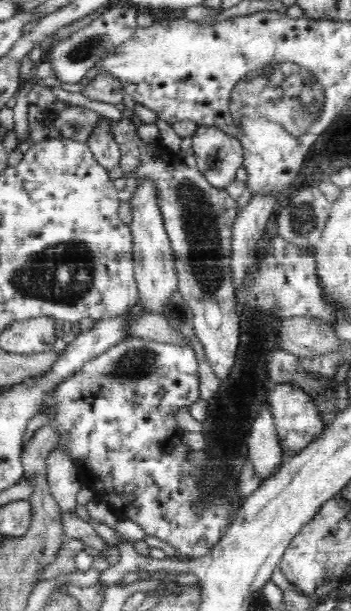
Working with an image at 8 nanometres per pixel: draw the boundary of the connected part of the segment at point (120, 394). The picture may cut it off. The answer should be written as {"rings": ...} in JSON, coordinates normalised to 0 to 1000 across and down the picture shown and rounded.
{"rings":[[[362,552],[348,560],[333,561],[333,565],[319,565],[305,574],[288,578],[288,581],[276,581],[268,588],[245,591],[228,607],[219,607],[188,624],[168,627],[160,640],[125,658],[125,666],[111,673],[114,676],[125,669],[160,669],[160,682],[140,696],[154,696],[165,702],[165,709],[171,709],[165,732],[202,750],[234,794],[254,797],[268,805],[274,818],[308,825],[339,849],[373,849],[373,853],[402,861],[413,872],[439,876],[484,889],[504,899],[501,905],[510,915],[570,913],[581,910],[641,876],[647,863],[670,849],[675,835],[681,835],[681,830],[692,823],[692,817],[675,807],[678,784],[675,791],[638,792],[630,800],[613,797],[615,810],[598,815],[595,822],[573,822],[573,813],[590,813],[573,812],[570,777],[575,776],[575,759],[556,763],[527,753],[533,741],[550,736],[538,736],[521,725],[527,705],[499,689],[496,676],[516,668],[536,671],[556,656],[567,656],[567,630],[567,607],[556,596],[550,568],[536,565],[533,558],[527,561],[453,561],[427,555]]]}

